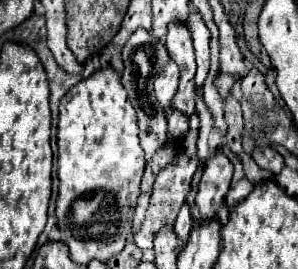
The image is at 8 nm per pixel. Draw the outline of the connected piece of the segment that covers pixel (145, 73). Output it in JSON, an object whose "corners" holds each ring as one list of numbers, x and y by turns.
{"corners":[[137,28,131,38,127,40,127,44,123,46,123,86,129,94,129,100,133,104,133,108,137,110,137,118,139,118,139,128,141,128,141,148,145,152,145,160,149,162,153,158,153,154,165,144,165,134,167,134,167,116,161,110,161,106,155,100,153,94,153,82,157,78,157,72,169,62,165,44,161,44,149,30,145,28]]}

